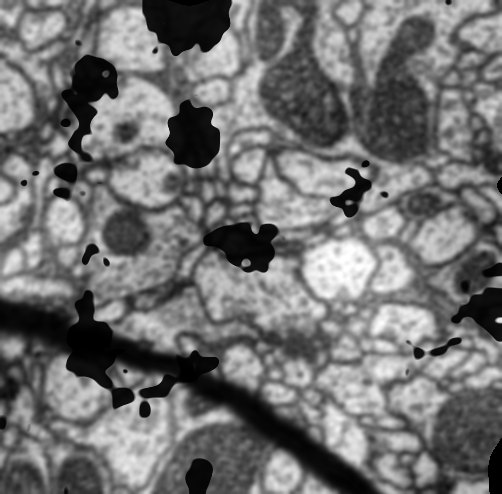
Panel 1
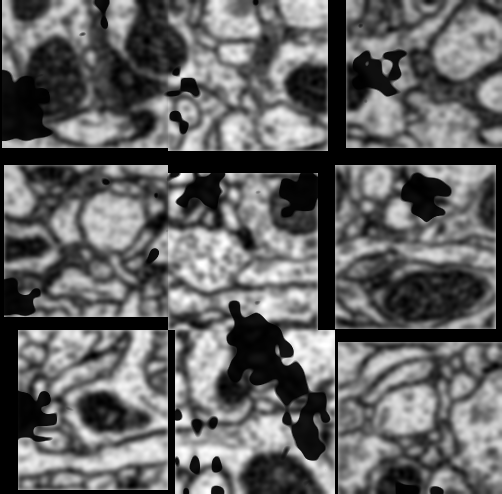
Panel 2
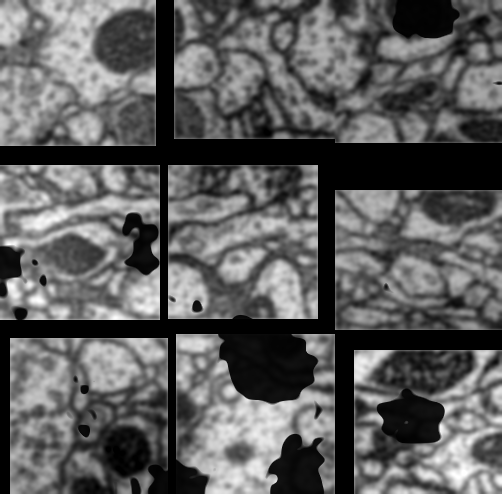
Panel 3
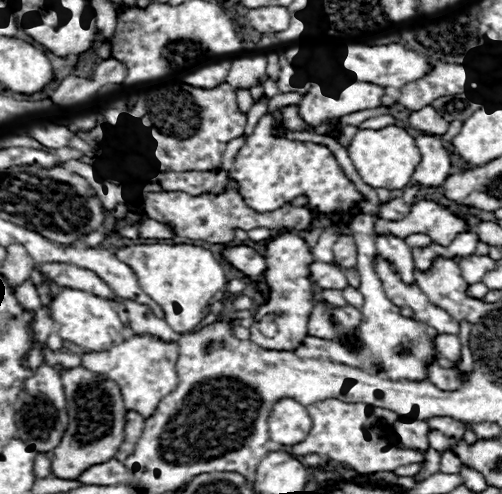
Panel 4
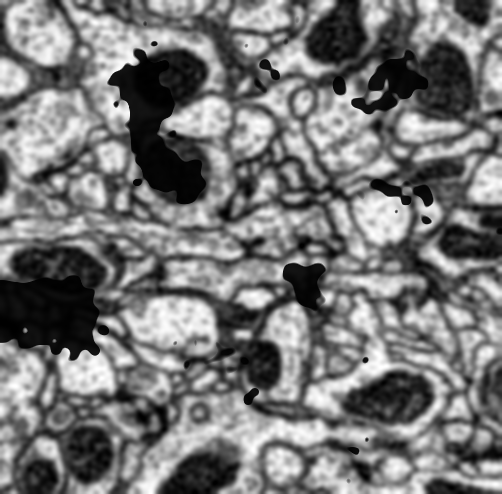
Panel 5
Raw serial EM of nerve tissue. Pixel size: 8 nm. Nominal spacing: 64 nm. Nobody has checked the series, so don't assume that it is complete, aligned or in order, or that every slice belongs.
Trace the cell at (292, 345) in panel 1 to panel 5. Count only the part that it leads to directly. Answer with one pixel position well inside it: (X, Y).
(271, 231)

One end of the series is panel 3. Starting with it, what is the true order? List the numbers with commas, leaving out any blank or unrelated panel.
3, 5, 2, 4, 1

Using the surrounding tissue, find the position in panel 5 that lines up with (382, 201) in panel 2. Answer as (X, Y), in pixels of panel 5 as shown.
(105, 176)

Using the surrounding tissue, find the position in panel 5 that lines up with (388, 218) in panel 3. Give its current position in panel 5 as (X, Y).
(393, 246)

